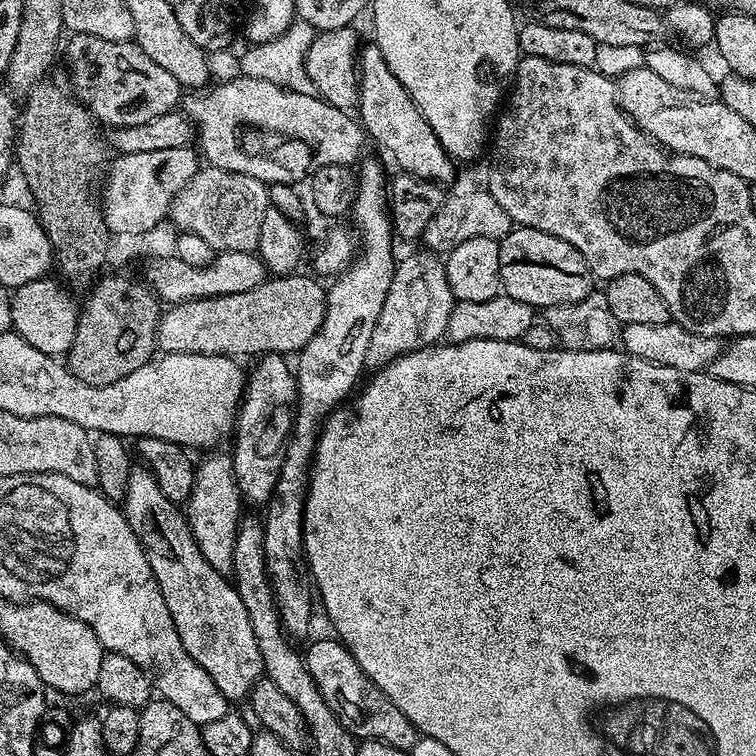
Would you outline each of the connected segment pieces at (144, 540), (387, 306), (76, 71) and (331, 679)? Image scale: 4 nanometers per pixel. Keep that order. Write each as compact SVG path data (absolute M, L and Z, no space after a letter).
M147 468L131 469L122 511L148 555L182 646L190 658L210 674L211 681L229 702L243 701L264 670L258 638L254 638L254 626L250 626L250 614L246 614L246 606L242 606L242 598L238 598L231 579L222 575L214 564L212 568L211 562L200 553L197 537L192 535L185 513L176 508L179 508L177 501L162 494Z
M427 250L419 251L413 256L406 257L405 260L403 257L397 263L396 273L390 282L390 290L386 290L386 302L382 302L382 314L378 314L374 334L370 334L370 346L366 350L366 358L364 359L365 365L369 369L383 368L391 360L397 360L399 356L405 356L408 352L417 352L419 348L435 345L448 331L454 297L450 290L450 284L446 282L444 260L439 255Z
M93 36L71 37L62 58L68 63L68 80L74 96L92 113L97 121L112 124L116 128L134 126L158 118L158 114L173 111L182 95L180 83L174 74L162 70L146 50L132 40L106 42L106 38Z
M339 639L316 640L308 649L303 649L302 655L306 662L306 670L310 672L310 678L314 680L314 686L326 700L326 706L342 722L342 726L351 735L356 737L357 741L377 740L386 742L386 746L394 746L411 750L418 739L418 733L415 726L394 706L382 690L366 673L345 644L340 643Z

